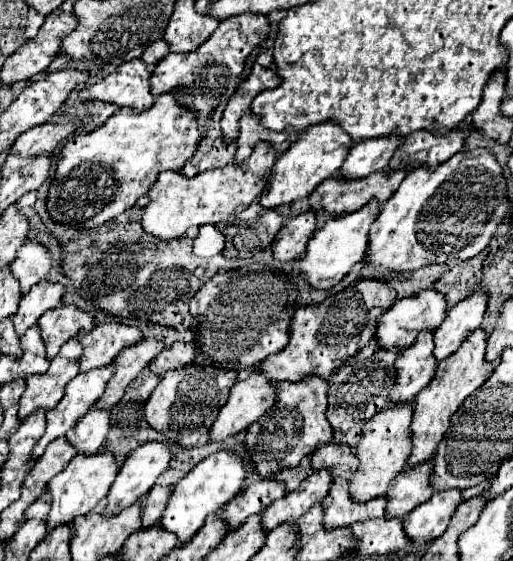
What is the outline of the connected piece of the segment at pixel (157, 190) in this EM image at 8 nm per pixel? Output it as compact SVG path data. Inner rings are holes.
M258 143L252 155L242 165L226 165L220 169L210 169L198 173L192 179L176 171L162 171L156 177L148 203L144 205L144 215L140 219L140 225L148 235L160 241L172 241L184 237L190 227L222 223L242 213L252 201L258 199L258 195L262 195L262 191L268 185L274 163L276 163L274 149L268 143Z

